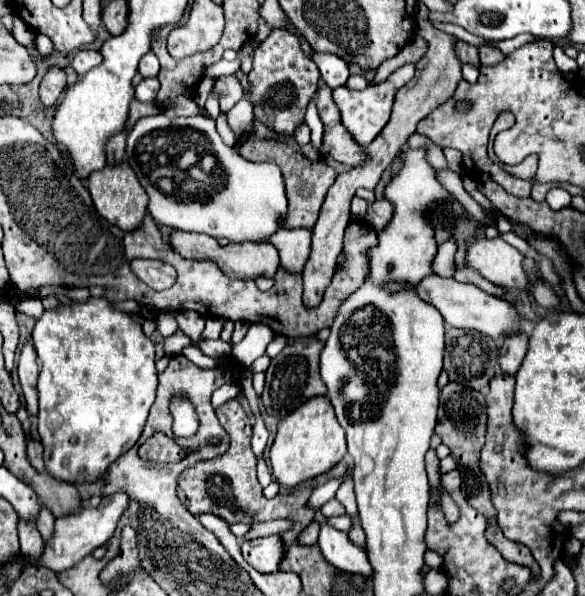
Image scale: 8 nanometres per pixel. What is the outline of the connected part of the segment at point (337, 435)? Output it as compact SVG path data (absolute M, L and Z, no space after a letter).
M313 397L297 411L287 415L279 425L275 443L271 447L271 469L281 487L293 489L299 483L333 469L343 459L345 453L347 453L345 433L331 409L329 399Z

